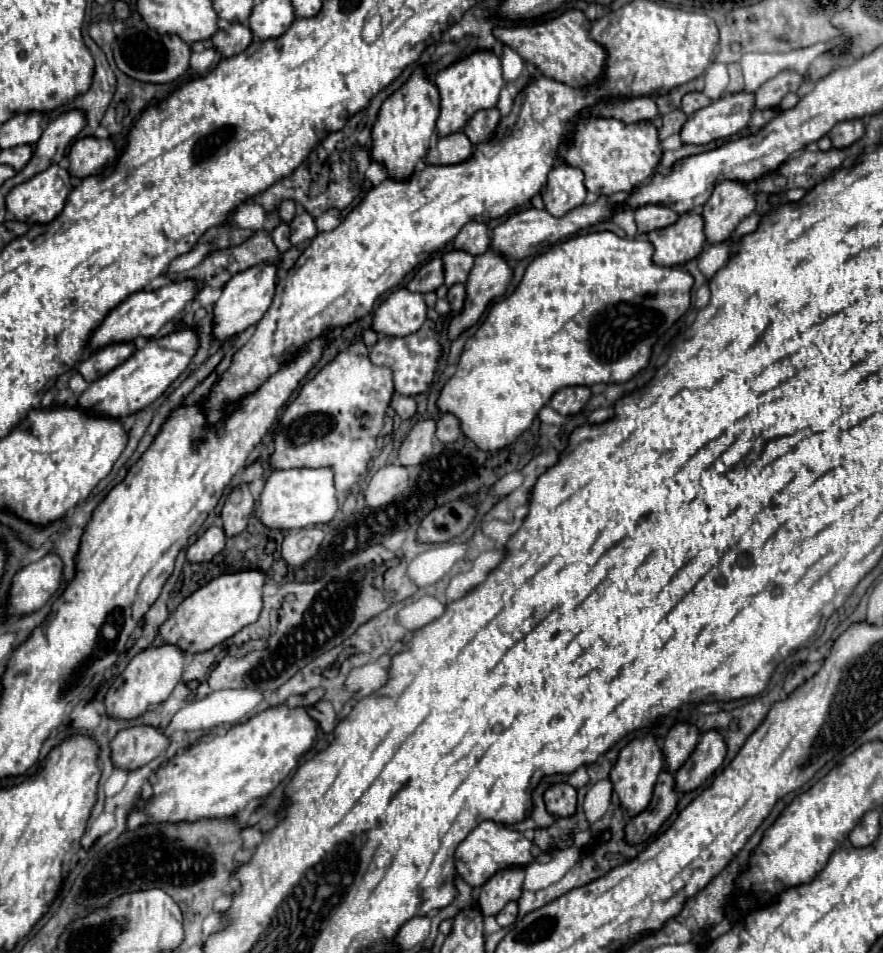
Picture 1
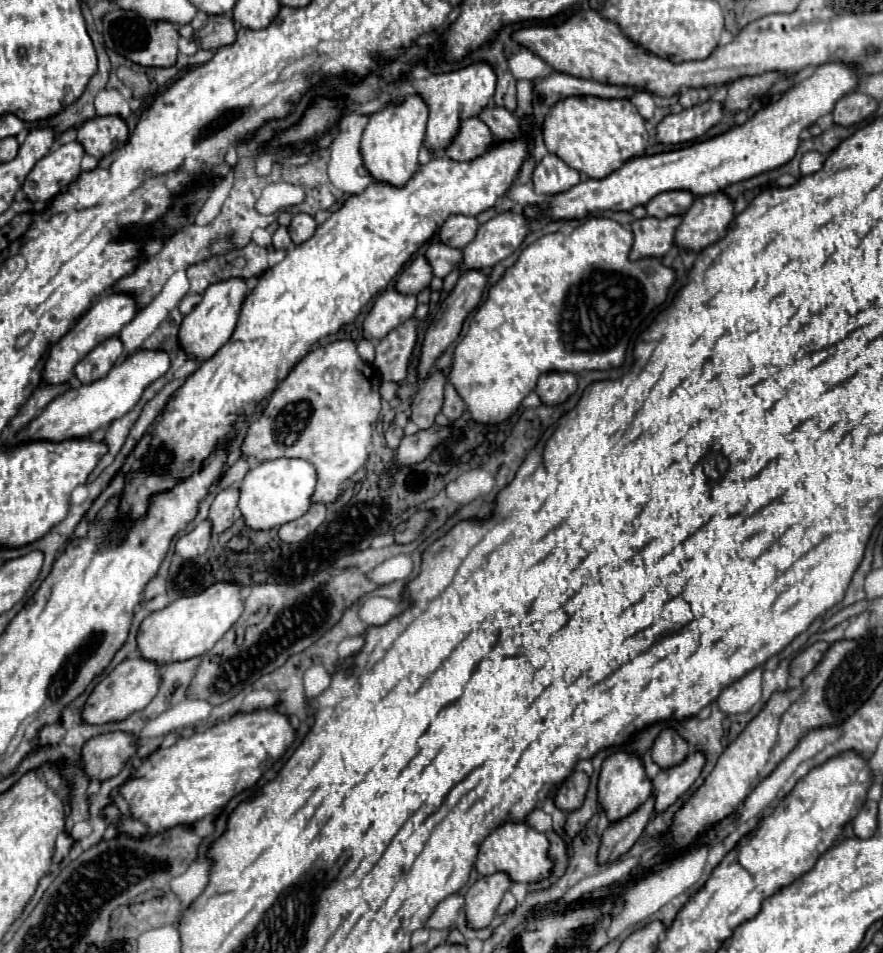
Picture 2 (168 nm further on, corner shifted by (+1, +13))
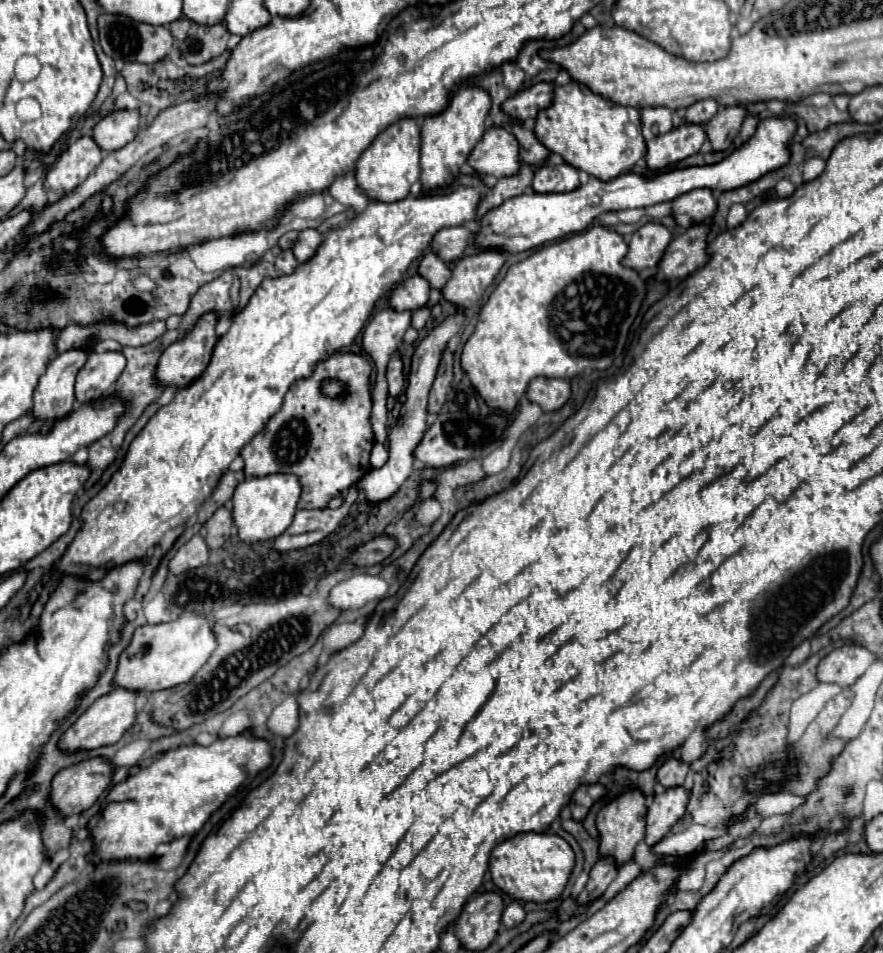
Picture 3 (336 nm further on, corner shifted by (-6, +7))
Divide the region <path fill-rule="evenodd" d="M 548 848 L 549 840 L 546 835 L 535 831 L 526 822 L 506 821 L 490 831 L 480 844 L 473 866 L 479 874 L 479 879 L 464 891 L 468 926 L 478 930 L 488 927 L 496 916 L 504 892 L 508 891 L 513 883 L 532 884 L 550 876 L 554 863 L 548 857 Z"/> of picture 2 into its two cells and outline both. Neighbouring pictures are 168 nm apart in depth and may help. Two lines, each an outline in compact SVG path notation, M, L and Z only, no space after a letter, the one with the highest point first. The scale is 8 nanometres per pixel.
M506 821L490 831L482 841L473 868L479 876L504 871L513 883L532 884L551 875L554 863L548 857L548 848L549 840L544 833L535 831L526 822Z
M504 871L479 876L478 881L464 891L468 926L478 930L488 927L496 916L496 910L498 904L502 902L504 892L508 891L512 885L512 879Z

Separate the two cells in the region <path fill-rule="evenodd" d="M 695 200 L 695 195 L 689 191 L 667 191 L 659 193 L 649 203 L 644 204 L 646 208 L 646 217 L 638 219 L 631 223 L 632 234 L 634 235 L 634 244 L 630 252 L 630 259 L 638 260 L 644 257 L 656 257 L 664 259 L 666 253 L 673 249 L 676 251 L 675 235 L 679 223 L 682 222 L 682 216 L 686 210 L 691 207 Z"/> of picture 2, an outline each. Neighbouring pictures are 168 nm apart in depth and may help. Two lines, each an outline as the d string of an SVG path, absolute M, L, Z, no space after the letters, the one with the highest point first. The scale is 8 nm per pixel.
M667 191L659 193L643 206L648 216L662 219L670 215L683 216L694 200L695 195L689 191Z
M670 215L657 219L646 216L631 223L634 244L630 252L630 259L638 260L644 257L656 257L664 259L666 253L673 249L676 251L675 235L681 215Z

